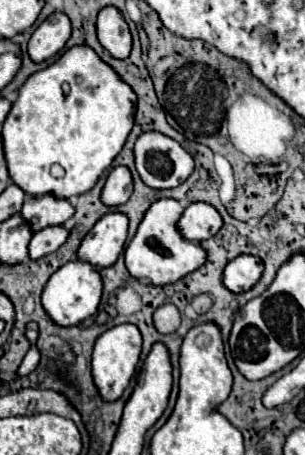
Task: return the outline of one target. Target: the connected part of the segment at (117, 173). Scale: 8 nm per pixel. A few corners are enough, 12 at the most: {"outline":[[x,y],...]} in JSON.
{"outline":[[114,167],[102,189],[102,203],[118,207],[132,195],[132,175]]}

